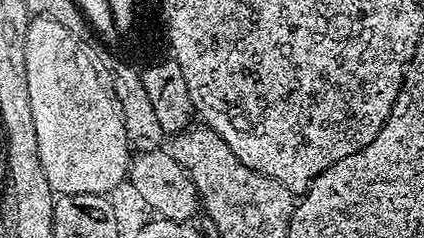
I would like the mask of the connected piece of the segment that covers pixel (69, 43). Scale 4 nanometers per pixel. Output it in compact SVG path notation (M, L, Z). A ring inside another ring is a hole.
M51 18L30 19L25 32L29 108L33 110L41 165L54 193L107 196L127 178L129 143L112 95L83 50L84 43L78 42L69 28L61 28Z

